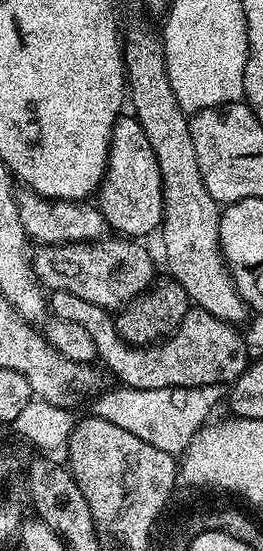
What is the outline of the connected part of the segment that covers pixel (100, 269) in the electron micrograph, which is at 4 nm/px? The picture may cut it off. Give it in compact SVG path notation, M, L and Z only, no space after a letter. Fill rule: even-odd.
M104 236L90 242L65 242L58 246L40 245L36 249L39 251L34 251L31 266L35 269L36 276L39 277L40 286L48 291L73 292L73 296L81 296L81 300L89 300L89 304L97 304L101 308L115 312L117 302L121 304L121 300L125 300L125 296L129 296L129 294L138 298L156 281L155 262L143 245L142 241L128 240L123 236ZM117 268L119 268L119 278L117 278L117 294L115 294L111 276L115 276Z

